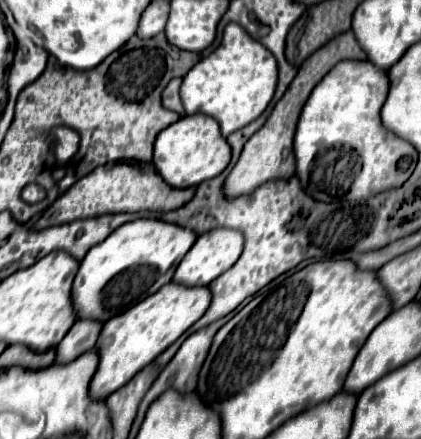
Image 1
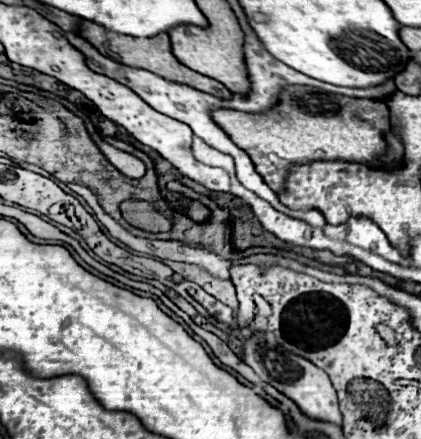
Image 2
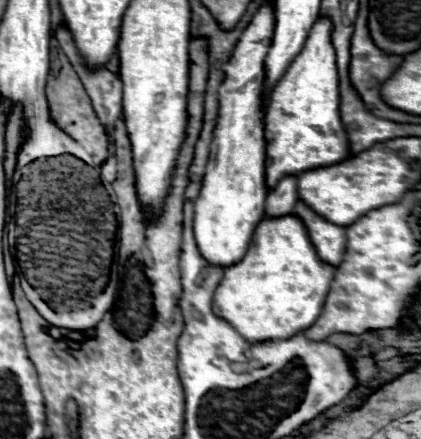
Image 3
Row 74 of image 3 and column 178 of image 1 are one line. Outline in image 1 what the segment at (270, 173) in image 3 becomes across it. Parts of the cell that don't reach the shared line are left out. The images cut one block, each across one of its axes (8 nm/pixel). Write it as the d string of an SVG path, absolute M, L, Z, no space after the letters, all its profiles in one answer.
M170 282L156 294L144 298L140 304L132 306L128 312L114 316L102 328L98 338L100 364L90 382L92 398L108 398L112 392L122 388L136 372L160 356L172 342L176 342L196 320L204 316L210 306L208 288L188 288L184 284Z

